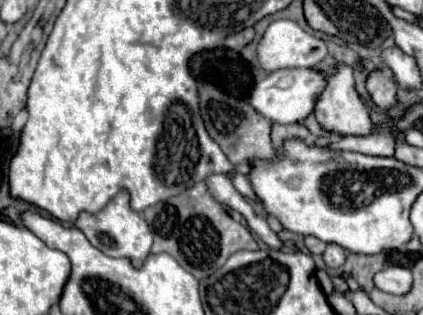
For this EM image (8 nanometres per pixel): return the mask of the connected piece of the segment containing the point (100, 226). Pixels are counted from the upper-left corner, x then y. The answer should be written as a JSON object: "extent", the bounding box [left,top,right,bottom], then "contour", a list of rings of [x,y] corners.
{"extent":[75,190,153,266],"contour":[[[119,190],[119,194],[115,198],[111,198],[111,202],[99,212],[95,212],[95,214],[87,214],[87,212],[79,214],[79,218],[75,220],[75,226],[87,236],[87,240],[95,248],[99,248],[107,256],[131,258],[133,264],[139,266],[151,254],[151,244],[153,244],[151,228],[147,226],[147,222],[145,222],[141,212],[131,210],[127,190]]]}

